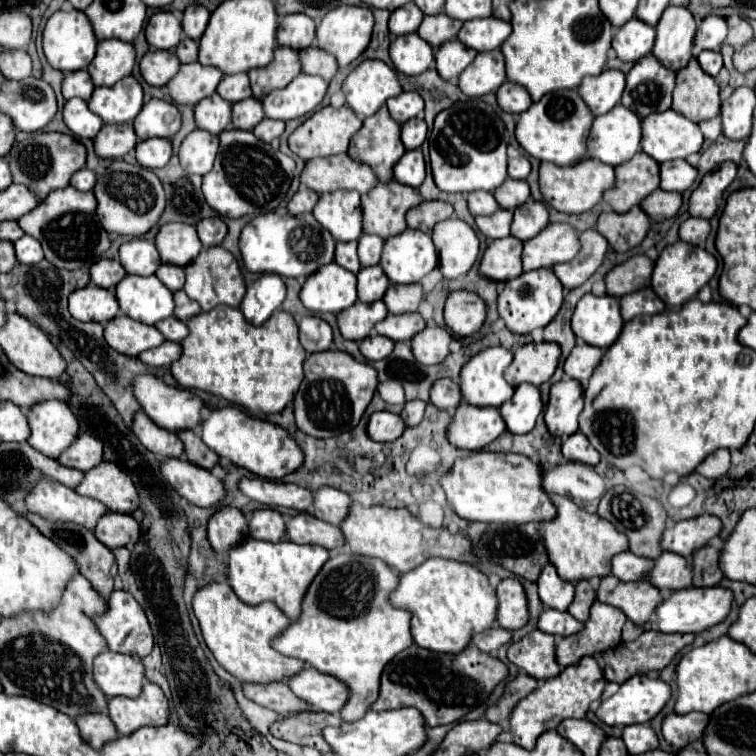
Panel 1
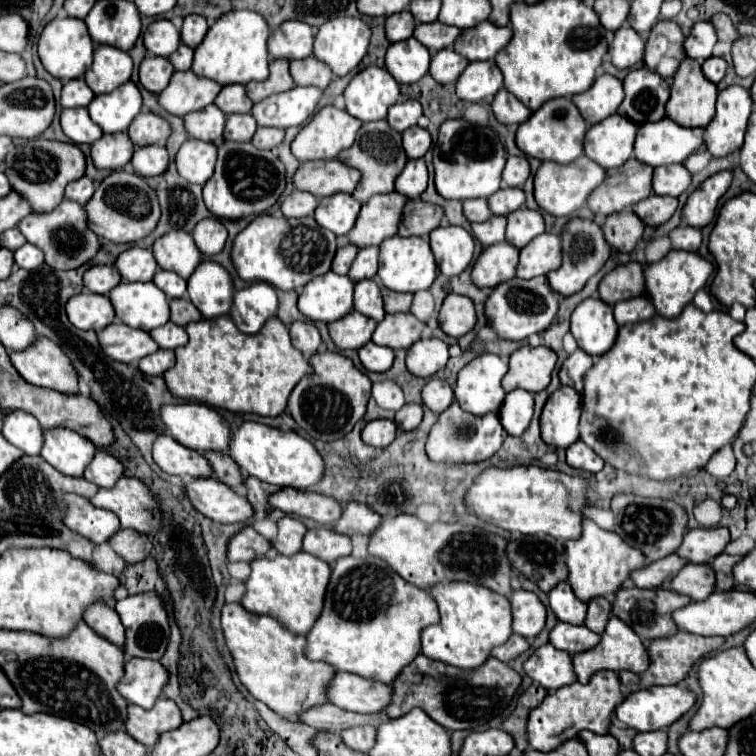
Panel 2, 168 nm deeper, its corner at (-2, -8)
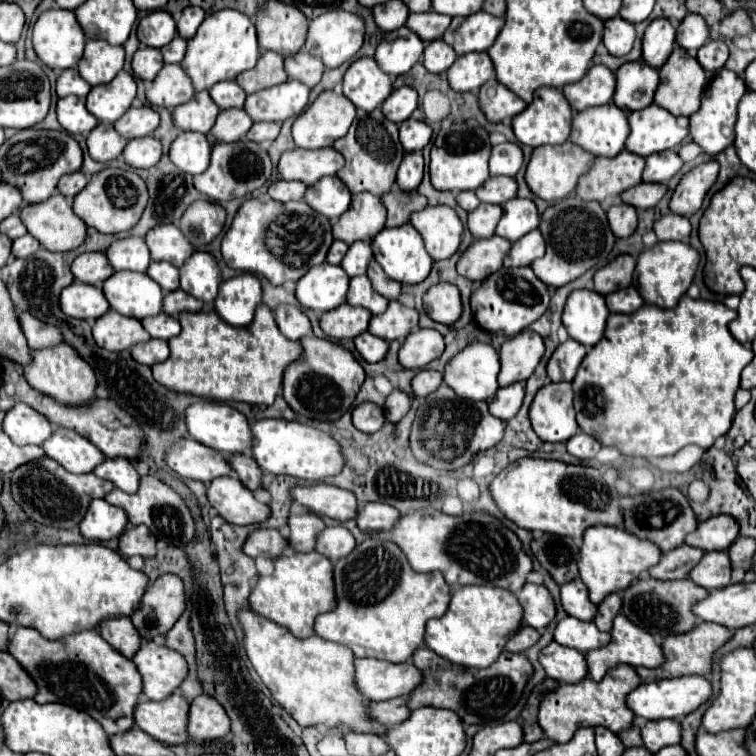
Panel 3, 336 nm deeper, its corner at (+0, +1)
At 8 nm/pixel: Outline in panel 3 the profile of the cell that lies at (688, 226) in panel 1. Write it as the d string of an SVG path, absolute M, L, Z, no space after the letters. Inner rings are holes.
M666 214L666 216L662 216L660 220L654 222L652 230L656 232L658 240L682 240L682 242L688 242L692 226L690 226L688 218L684 218L684 216Z

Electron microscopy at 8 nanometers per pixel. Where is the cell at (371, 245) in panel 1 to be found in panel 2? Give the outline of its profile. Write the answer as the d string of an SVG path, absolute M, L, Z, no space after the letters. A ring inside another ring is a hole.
M364 247L358 251L352 267L350 267L350 273L348 277L356 283L356 281L362 281L362 279L372 279L378 271L378 255L380 255L380 249L378 247Z

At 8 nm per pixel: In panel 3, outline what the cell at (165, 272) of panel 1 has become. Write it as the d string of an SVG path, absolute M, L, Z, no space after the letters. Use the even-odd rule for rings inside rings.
M150 262L146 274L156 280L160 284L160 288L164 290L164 294L178 290L180 282L178 282L178 268L172 266L170 262Z

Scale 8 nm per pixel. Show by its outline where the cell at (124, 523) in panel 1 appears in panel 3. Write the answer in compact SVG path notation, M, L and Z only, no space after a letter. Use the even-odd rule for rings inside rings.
M128 526L128 530L120 536L120 554L124 558L130 558L134 554L152 558L156 556L156 538L146 526Z

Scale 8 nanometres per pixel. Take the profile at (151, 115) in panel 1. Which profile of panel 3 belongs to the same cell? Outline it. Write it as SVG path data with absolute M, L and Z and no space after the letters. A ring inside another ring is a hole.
M140 106L140 108L130 108L122 118L118 118L114 128L120 136L124 136L126 140L132 140L132 138L150 136L156 130L158 122L160 122L160 116L154 108Z

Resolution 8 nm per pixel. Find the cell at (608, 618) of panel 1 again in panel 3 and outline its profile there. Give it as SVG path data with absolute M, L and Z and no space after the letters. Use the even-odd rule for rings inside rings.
M616 616L614 620L614 628L612 628L612 642L606 648L600 650L590 650L586 654L586 662L588 662L588 674L592 680L602 680L606 670L618 666L618 664L630 664L630 666L644 666L644 668L658 668L666 662L662 646L656 644L656 640L652 638L652 634L648 634L646 630L640 630L636 624L628 622L628 618L624 616Z

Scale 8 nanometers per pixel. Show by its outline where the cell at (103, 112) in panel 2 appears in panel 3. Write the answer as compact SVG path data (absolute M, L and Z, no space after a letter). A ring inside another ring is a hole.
M128 72L116 74L108 86L94 86L86 96L86 110L98 120L114 124L132 104L136 96L136 82Z

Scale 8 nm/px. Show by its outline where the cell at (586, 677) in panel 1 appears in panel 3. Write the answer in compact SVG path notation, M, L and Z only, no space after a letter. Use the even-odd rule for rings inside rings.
M620 664L600 680L594 682L592 678L584 678L578 684L560 684L558 690L550 692L538 712L538 722L544 730L544 734L554 742L568 742L578 728L584 726L604 726L612 730L614 734L626 730L632 726L634 714L626 708L626 696L640 684L640 676L636 670L628 664Z

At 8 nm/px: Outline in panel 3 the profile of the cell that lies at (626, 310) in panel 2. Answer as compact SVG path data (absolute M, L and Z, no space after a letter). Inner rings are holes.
M628 286L624 290L616 290L606 296L606 306L610 312L630 314L630 312L636 312L642 304L644 304L644 300L634 286Z

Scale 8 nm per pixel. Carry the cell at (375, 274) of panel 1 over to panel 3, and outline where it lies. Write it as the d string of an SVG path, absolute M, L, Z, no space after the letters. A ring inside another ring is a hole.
M356 276L350 280L350 288L348 288L348 298L346 298L348 304L352 306L362 306L366 310L370 310L372 314L382 314L386 308L388 308L388 298L380 296L368 276Z

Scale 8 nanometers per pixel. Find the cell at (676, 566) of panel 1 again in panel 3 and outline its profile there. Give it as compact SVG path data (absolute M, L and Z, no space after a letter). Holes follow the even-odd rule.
M706 552L688 578L704 586L706 590L714 590L730 584L730 572L732 572L732 564L728 552Z

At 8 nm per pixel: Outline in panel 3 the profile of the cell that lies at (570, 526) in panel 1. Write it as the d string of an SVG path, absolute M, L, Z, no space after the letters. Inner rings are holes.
M592 526L584 534L582 550L580 550L580 578L590 590L590 600L594 604L600 604L608 594L626 590L640 572L650 570L650 566L656 566L660 562L662 550L648 542L640 540L634 534L628 534L624 528L612 528L612 526Z

